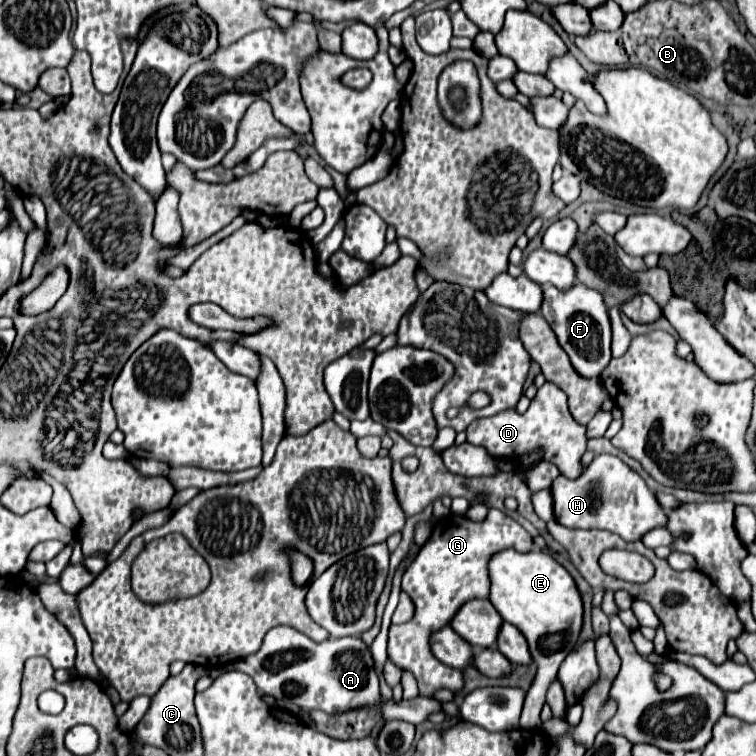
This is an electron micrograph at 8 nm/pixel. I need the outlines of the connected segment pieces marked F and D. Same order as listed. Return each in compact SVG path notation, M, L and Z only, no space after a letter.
M575 283L571 291L559 291L557 287L543 287L541 313L547 317L551 327L555 327L559 345L567 351L579 375L599 377L611 361L611 321L603 295L599 295L599 291L583 287L583 283Z
M545 381L537 395L531 399L531 405L525 413L517 413L517 409L505 409L493 417L475 419L467 427L467 441L473 445L483 445L493 457L501 459L519 459L523 453L543 447L545 449L545 461L551 461L559 467L561 475L575 479L583 467L581 467L581 455L585 453L585 427L575 423L571 419L571 413L567 409L567 395L555 385Z

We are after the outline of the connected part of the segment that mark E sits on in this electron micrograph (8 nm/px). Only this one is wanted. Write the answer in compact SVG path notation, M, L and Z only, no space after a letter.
M515 549L501 551L491 561L491 595L489 601L495 605L499 615L515 625L529 643L533 663L537 665L537 677L525 697L521 713L521 729L537 731L541 727L539 713L547 703L547 689L557 677L557 669L563 659L575 649L581 627L583 627L583 601L577 591L573 577L543 551L517 553Z

